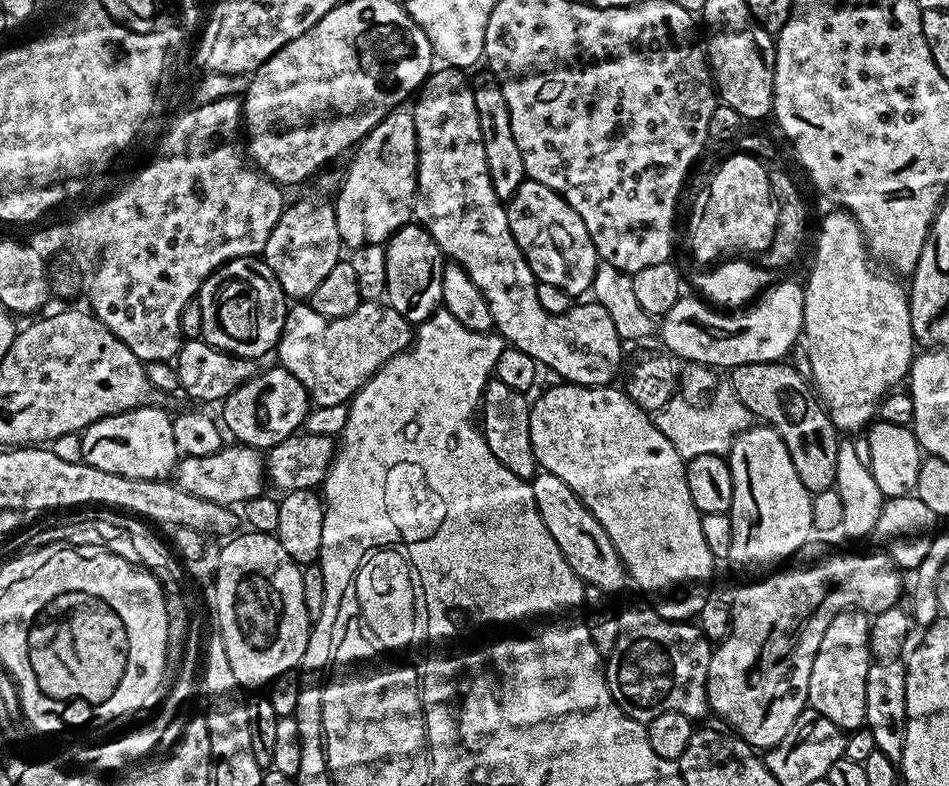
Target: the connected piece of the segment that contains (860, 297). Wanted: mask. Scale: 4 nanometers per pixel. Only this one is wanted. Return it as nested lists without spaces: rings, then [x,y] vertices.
[[[832,210],[832,213],[825,218],[820,224],[820,233],[816,236],[816,257],[812,260],[812,269],[808,272],[808,281],[803,281],[804,289],[804,331],[802,333],[802,348],[808,351],[808,368],[812,371],[810,375],[811,383],[814,385],[816,396],[819,397],[820,403],[823,404],[825,411],[833,420],[833,424],[840,434],[846,432],[863,433],[877,419],[880,404],[884,397],[893,390],[901,387],[903,380],[909,379],[912,371],[912,362],[914,353],[917,351],[918,345],[914,334],[911,332],[910,326],[910,306],[908,305],[909,289],[899,284],[901,281],[895,275],[889,274],[887,271],[881,270],[870,259],[870,253],[867,244],[864,243],[864,235],[858,226],[858,222],[854,219],[851,212],[843,210]]]

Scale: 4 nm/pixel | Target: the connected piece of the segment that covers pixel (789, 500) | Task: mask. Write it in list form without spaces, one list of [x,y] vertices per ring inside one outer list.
[[[749,426],[744,432],[739,432],[738,435],[732,440],[732,448],[726,454],[728,465],[730,466],[730,474],[734,478],[734,498],[732,499],[731,518],[732,525],[734,526],[734,542],[730,542],[730,554],[728,560],[731,563],[736,563],[740,568],[764,568],[767,564],[776,564],[779,560],[781,562],[787,561],[789,558],[795,556],[796,552],[801,547],[809,543],[810,537],[813,535],[814,529],[812,526],[812,498],[813,494],[802,486],[801,479],[798,478],[798,473],[794,470],[794,464],[790,460],[790,453],[786,448],[785,442],[776,433],[775,429],[769,426]]]

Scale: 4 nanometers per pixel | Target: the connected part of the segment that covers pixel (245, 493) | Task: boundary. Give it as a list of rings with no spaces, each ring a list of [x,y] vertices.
[[[239,442],[225,443],[214,454],[180,456],[174,469],[174,483],[186,490],[186,494],[206,498],[206,502],[218,502],[223,508],[242,506],[248,500],[265,495],[266,456],[261,449]]]

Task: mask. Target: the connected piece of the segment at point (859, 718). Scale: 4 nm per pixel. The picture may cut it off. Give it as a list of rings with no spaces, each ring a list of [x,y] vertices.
[[[855,610],[840,612],[826,628],[810,672],[807,707],[830,718],[830,722],[843,728],[845,733],[865,727],[866,674],[874,659],[869,642],[869,617]]]

